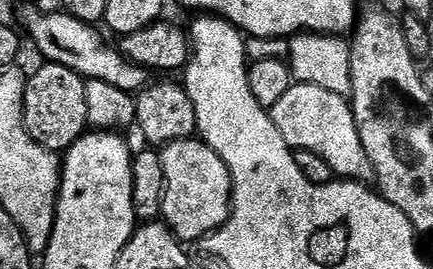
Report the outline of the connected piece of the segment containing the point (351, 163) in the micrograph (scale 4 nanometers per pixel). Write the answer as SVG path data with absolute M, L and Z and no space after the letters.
M296 82L290 92L272 106L270 113L278 132L282 132L282 140L286 140L293 151L318 152L318 156L330 164L337 179L365 184L375 179L376 173L366 156L366 148L362 148L351 101L345 95L326 92L326 88L314 84Z

